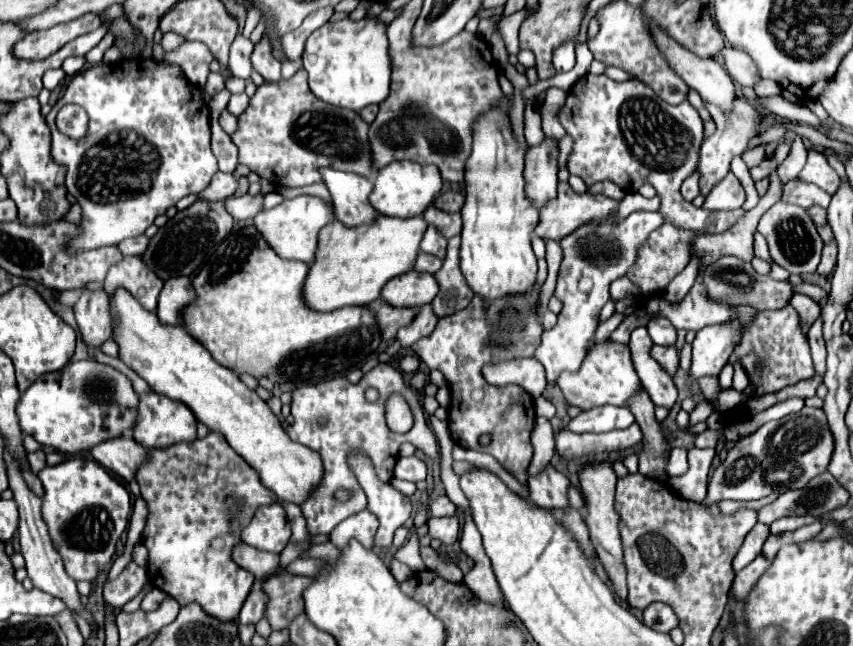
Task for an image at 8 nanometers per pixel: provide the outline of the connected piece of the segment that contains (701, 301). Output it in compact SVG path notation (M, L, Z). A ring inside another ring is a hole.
M698 277L694 287L688 291L688 295L680 301L680 303L662 303L662 299L652 297L644 309L646 313L652 315L660 315L672 321L672 325L676 329L702 329L706 325L714 325L714 323L724 323L730 321L732 317L736 317L734 309L726 303L718 303L718 301L710 301L708 297L704 297L704 285L702 279Z

